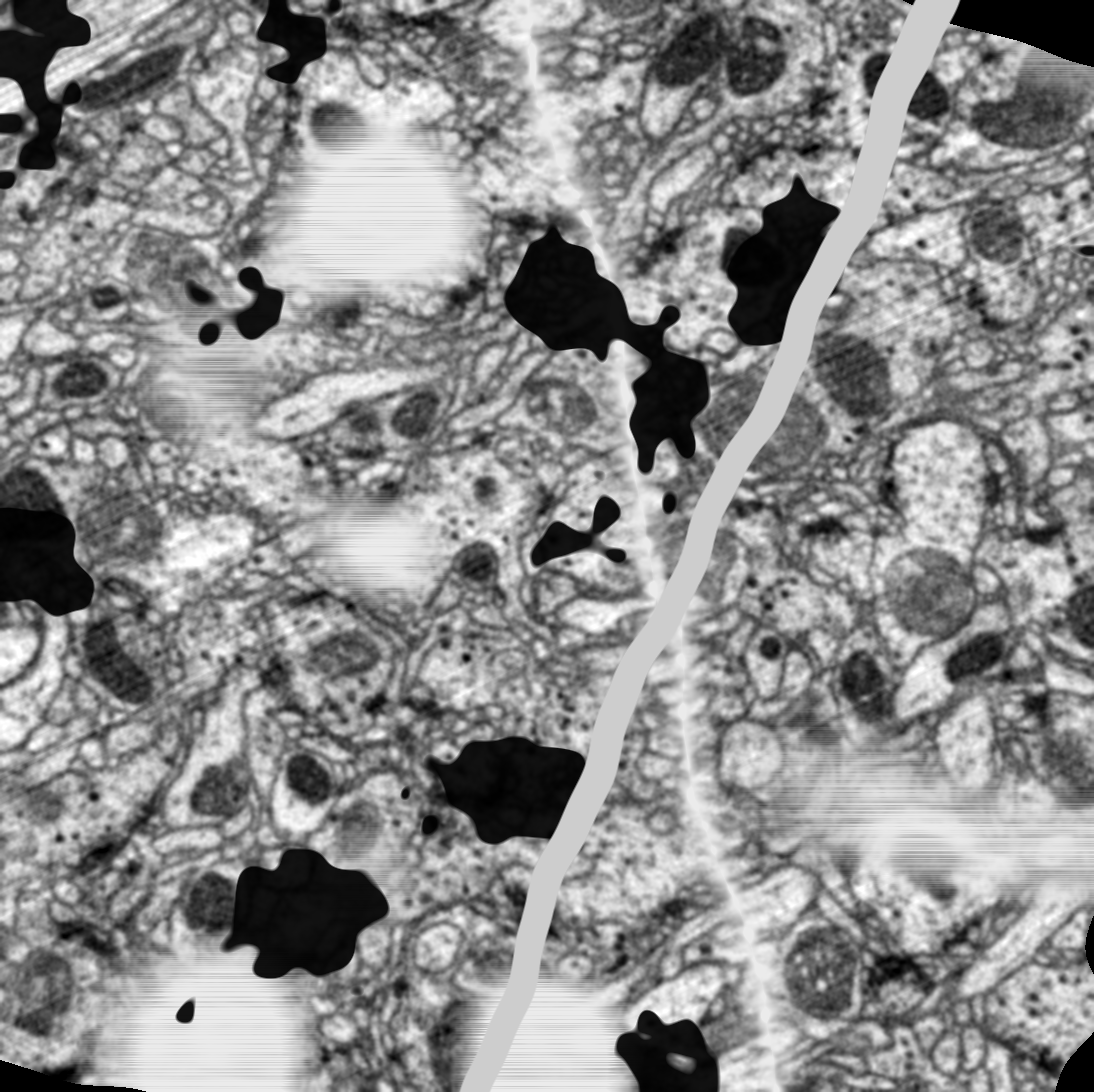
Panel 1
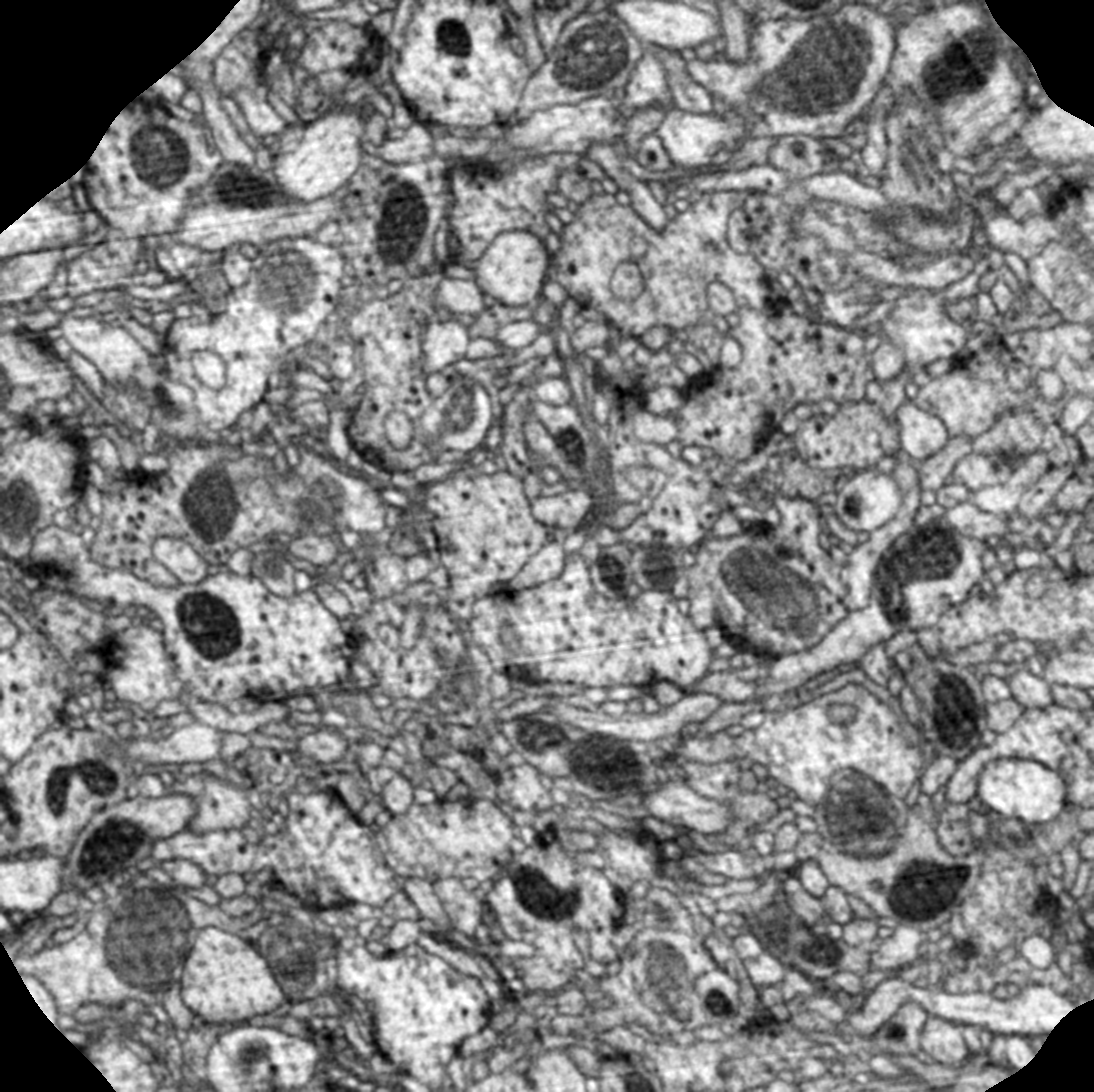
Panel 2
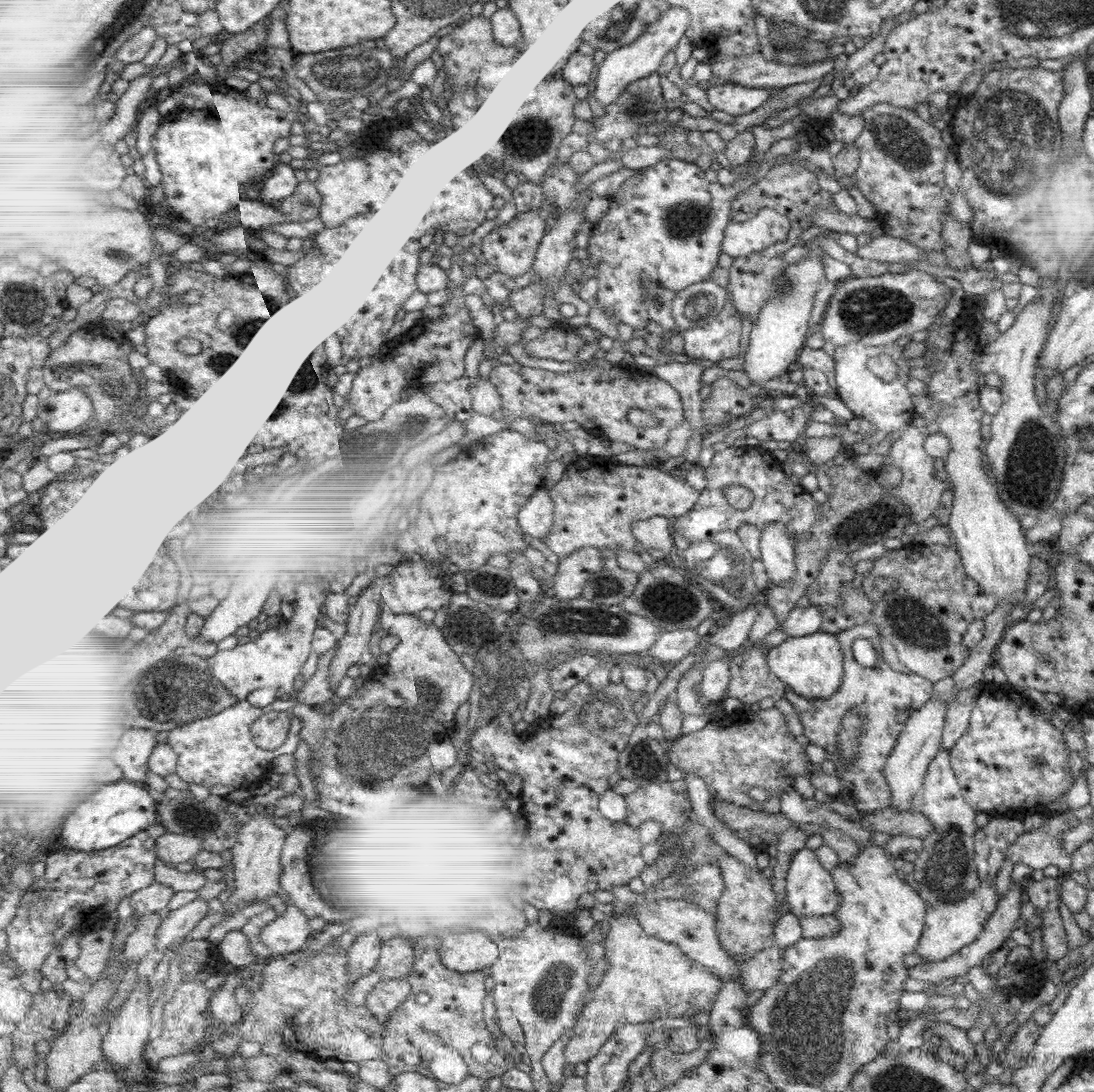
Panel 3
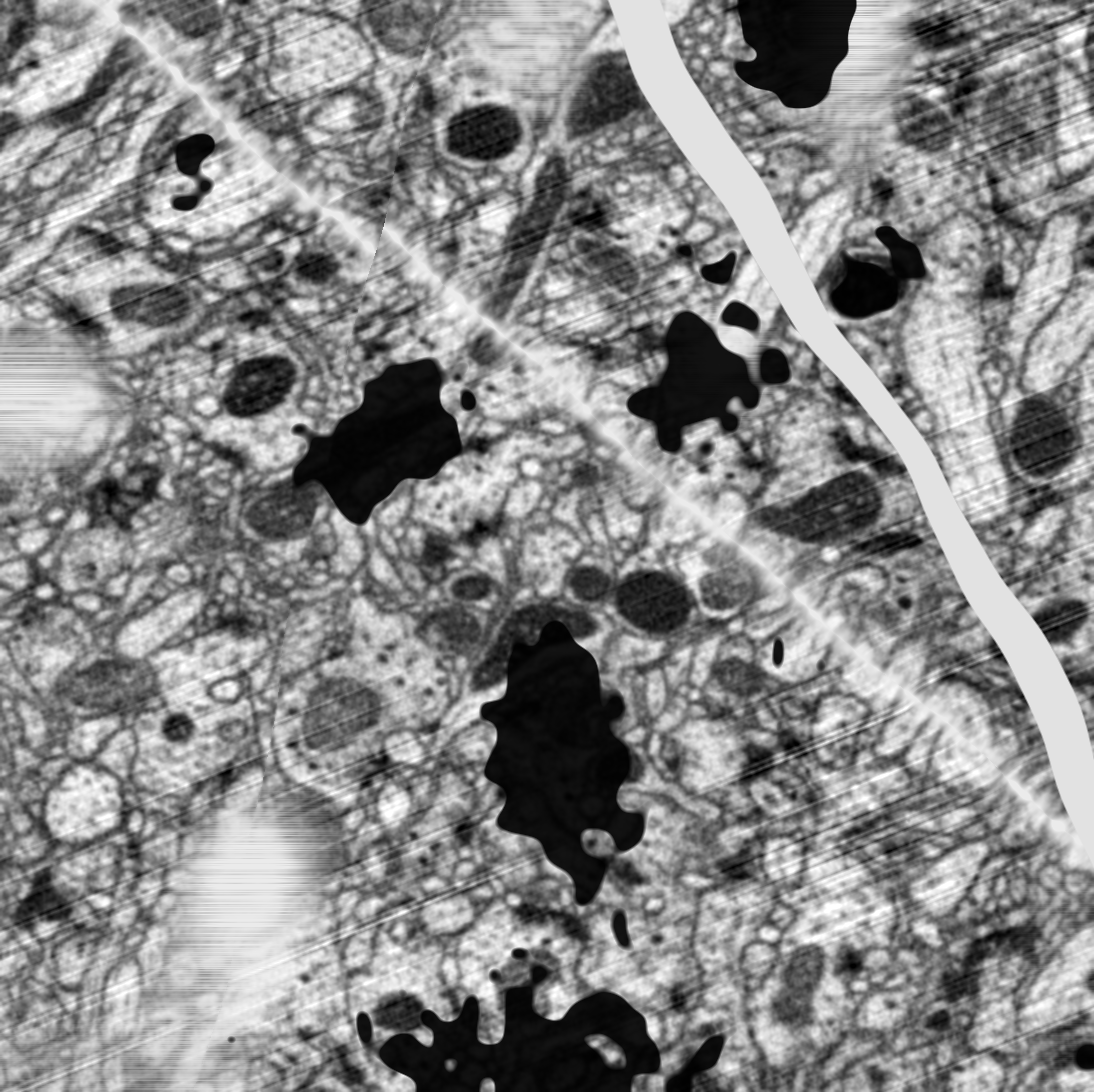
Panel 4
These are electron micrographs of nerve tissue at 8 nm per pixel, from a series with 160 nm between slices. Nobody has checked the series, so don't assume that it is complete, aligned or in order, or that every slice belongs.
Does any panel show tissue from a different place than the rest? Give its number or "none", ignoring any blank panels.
none

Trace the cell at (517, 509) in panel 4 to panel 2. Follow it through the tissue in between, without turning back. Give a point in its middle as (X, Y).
(547, 562)

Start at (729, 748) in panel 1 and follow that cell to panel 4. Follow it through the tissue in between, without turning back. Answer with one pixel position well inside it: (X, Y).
(795, 657)

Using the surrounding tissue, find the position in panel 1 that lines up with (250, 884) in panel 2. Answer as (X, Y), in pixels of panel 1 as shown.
(561, 81)

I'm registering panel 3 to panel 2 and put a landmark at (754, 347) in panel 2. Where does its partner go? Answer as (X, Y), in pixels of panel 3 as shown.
(606, 832)

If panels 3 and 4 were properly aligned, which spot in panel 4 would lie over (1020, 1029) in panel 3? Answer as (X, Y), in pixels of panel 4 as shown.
(991, 1009)

